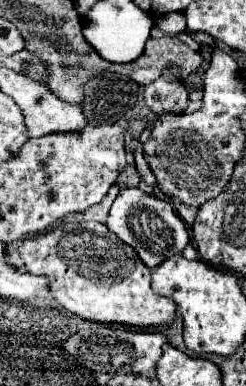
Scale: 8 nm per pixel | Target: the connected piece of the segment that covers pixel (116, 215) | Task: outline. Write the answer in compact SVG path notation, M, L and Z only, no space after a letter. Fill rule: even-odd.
M127 187L117 195L107 217L107 227L123 243L131 245L149 269L157 267L171 255L181 253L189 243L189 229L185 221L179 217L179 213L173 209L173 205L167 199L143 193L139 187Z

